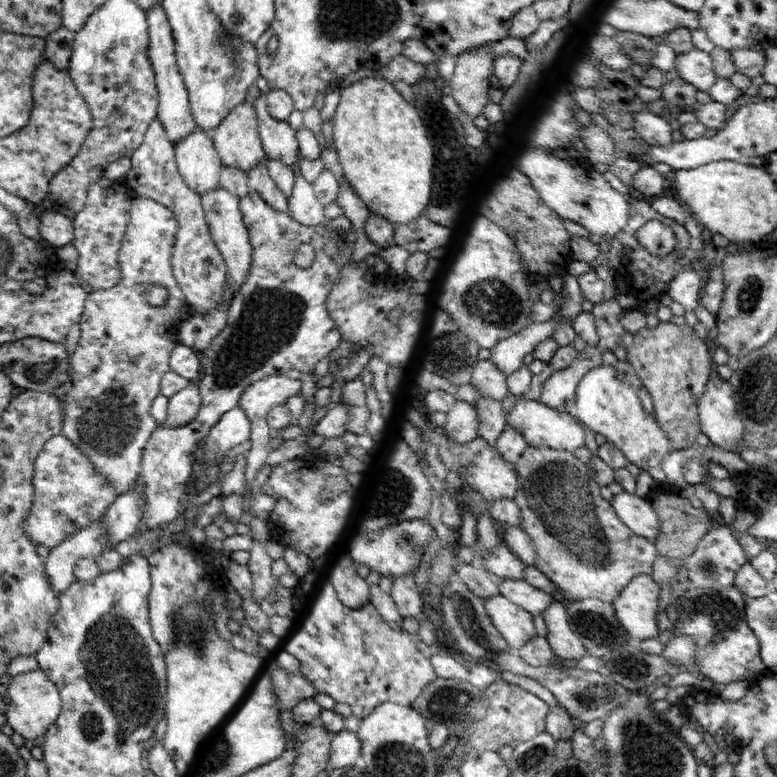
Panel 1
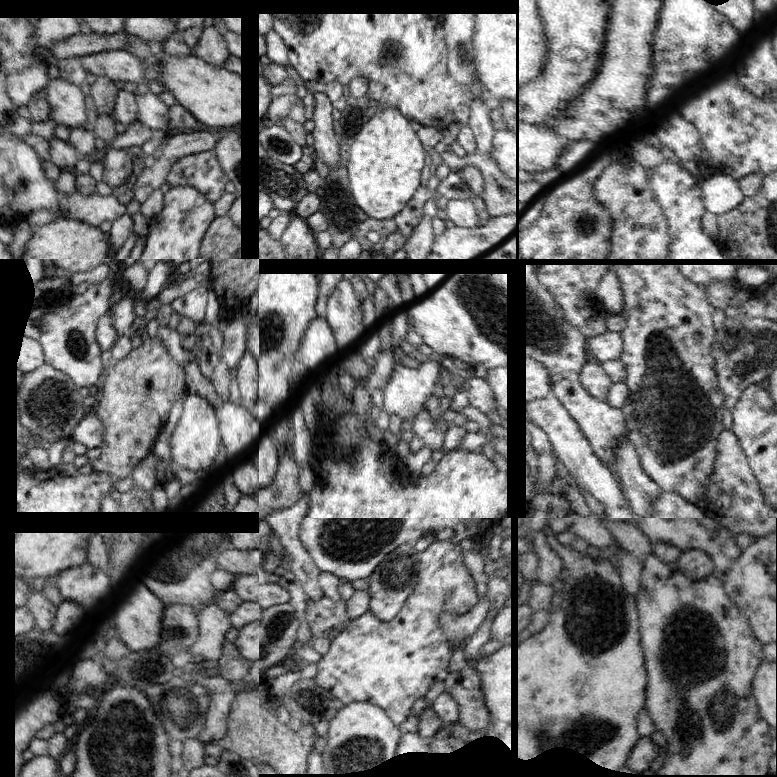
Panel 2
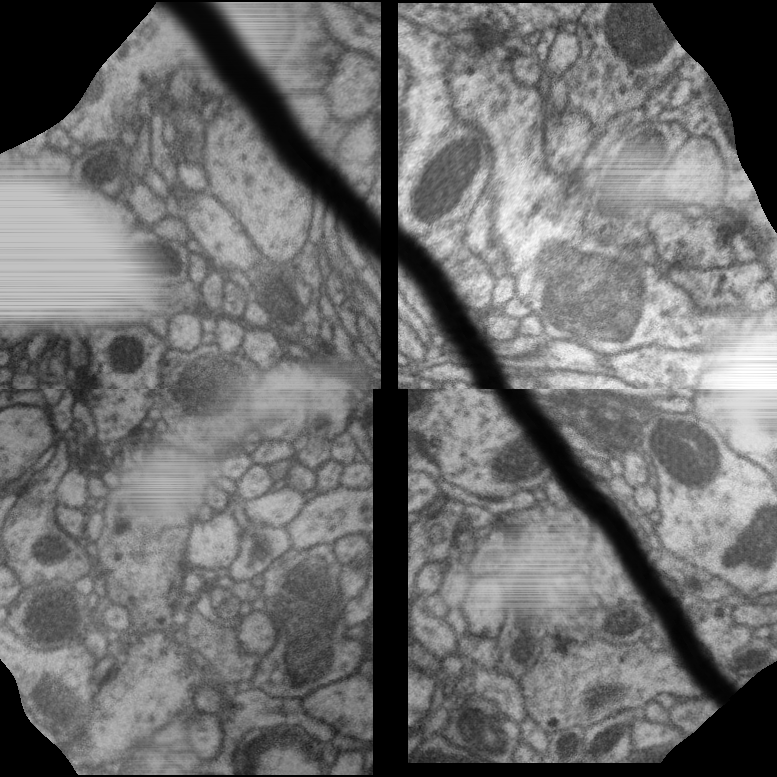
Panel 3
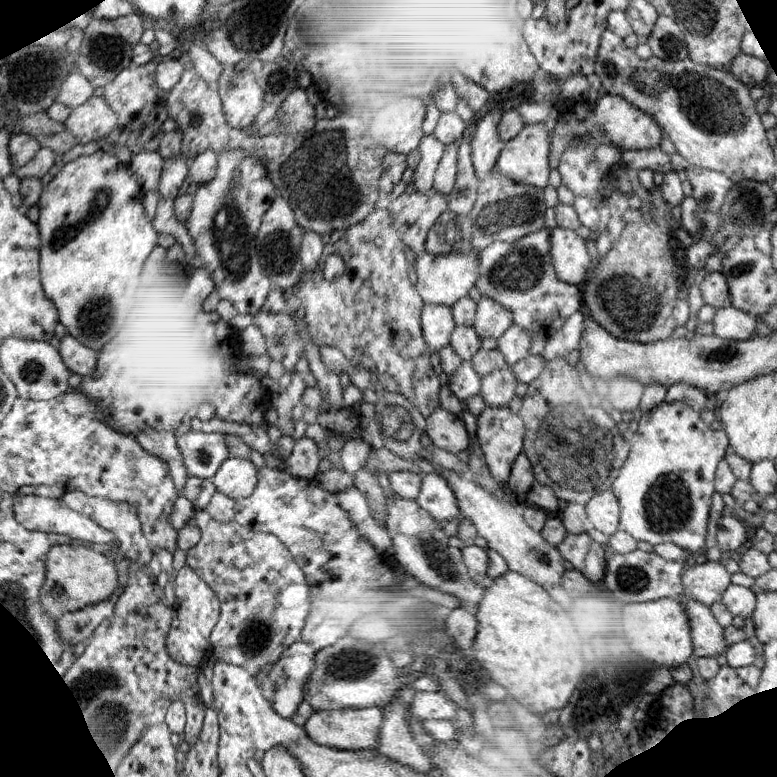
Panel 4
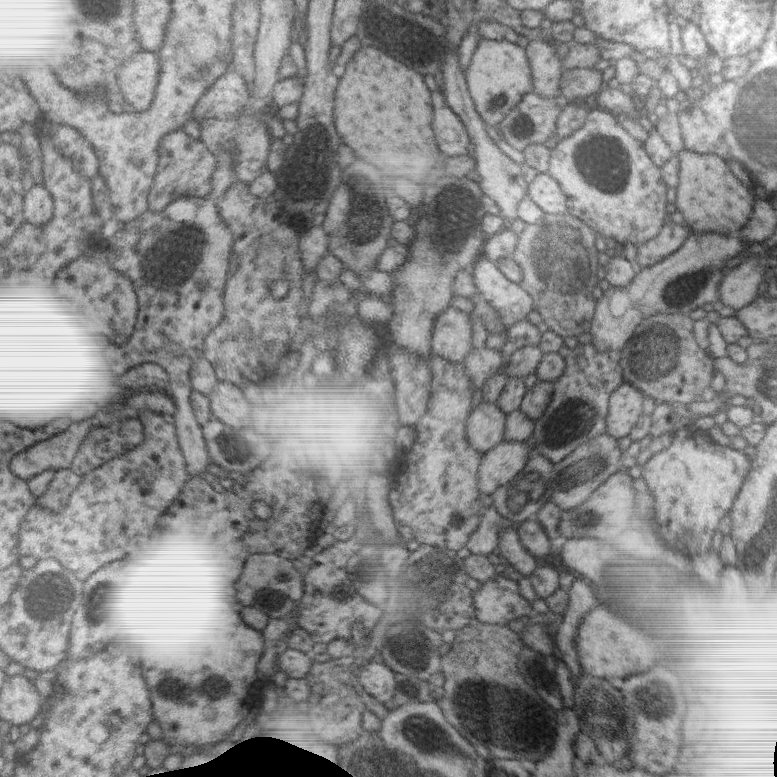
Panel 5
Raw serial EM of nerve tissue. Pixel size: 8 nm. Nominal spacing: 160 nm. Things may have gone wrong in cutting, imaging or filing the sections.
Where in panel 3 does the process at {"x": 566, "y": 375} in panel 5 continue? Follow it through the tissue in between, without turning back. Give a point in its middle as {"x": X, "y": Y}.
{"x": 265, "y": 544}

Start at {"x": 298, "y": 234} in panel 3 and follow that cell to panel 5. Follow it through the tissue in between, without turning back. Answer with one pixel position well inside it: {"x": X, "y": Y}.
{"x": 382, "y": 108}

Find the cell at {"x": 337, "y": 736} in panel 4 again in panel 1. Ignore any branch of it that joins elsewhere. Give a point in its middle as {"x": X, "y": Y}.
{"x": 236, "y": 142}

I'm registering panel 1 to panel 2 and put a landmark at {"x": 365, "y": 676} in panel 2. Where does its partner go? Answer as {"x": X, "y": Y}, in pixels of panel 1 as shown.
{"x": 380, "y": 671}

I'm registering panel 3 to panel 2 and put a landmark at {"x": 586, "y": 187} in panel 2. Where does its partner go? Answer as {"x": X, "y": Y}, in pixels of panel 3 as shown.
{"x": 450, "y": 122}

